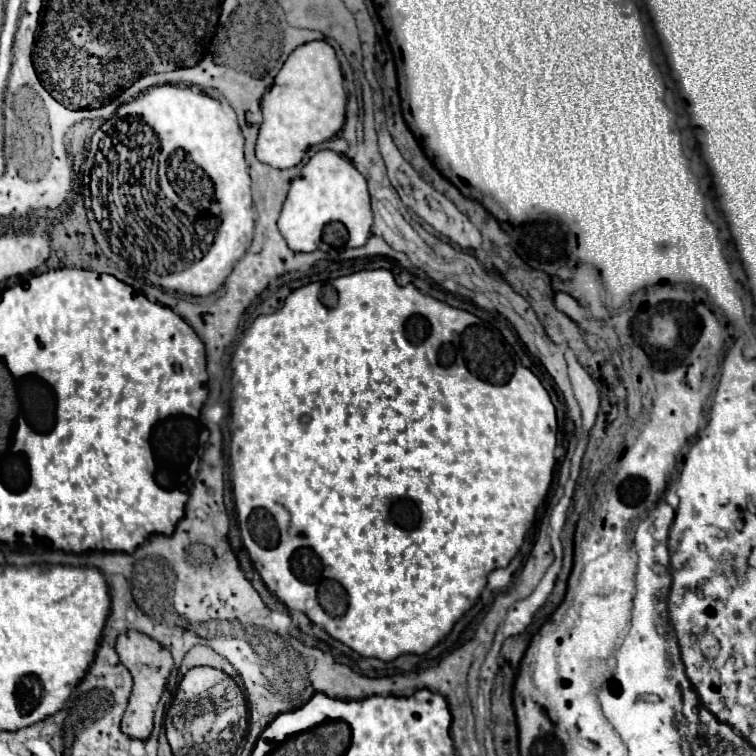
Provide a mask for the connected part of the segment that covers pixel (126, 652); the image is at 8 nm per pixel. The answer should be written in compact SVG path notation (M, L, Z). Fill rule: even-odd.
M128 630L128 632L122 632L118 636L116 652L120 656L120 662L130 670L130 674L134 678L134 690L132 690L128 708L126 708L124 718L122 718L122 732L130 738L146 740L152 732L154 712L156 712L158 700L166 688L168 676L174 668L174 660L170 656L170 652L166 648L162 648L156 640L152 640L150 636L142 634L142 632L136 632L136 630Z

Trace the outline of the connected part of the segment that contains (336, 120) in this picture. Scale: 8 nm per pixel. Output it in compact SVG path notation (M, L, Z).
M324 40L302 44L286 60L274 84L262 98L264 122L256 142L256 158L280 170L296 166L310 146L326 142L340 132L344 112L344 78L334 48Z

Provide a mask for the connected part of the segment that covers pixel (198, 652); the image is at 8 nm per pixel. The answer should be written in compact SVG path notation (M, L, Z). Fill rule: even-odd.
M196 646L196 648L192 648L188 654L186 654L186 658L184 658L184 662L182 662L182 666L180 666L180 672L182 674L186 674L190 668L194 668L194 666L212 666L212 668L218 668L218 670L222 670L222 672L226 672L228 676L232 676L234 680L238 678L238 674L236 674L236 670L232 668L232 664L228 662L228 660L224 660L220 654L216 654L212 648L208 648L208 646Z

